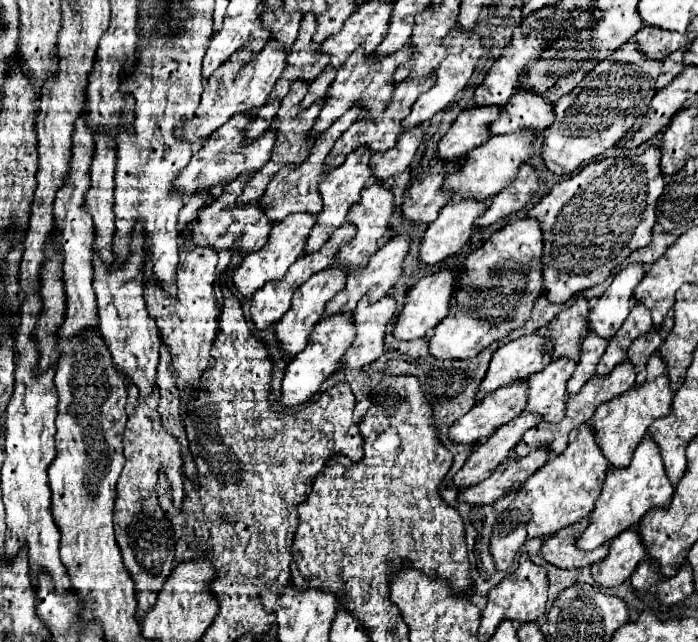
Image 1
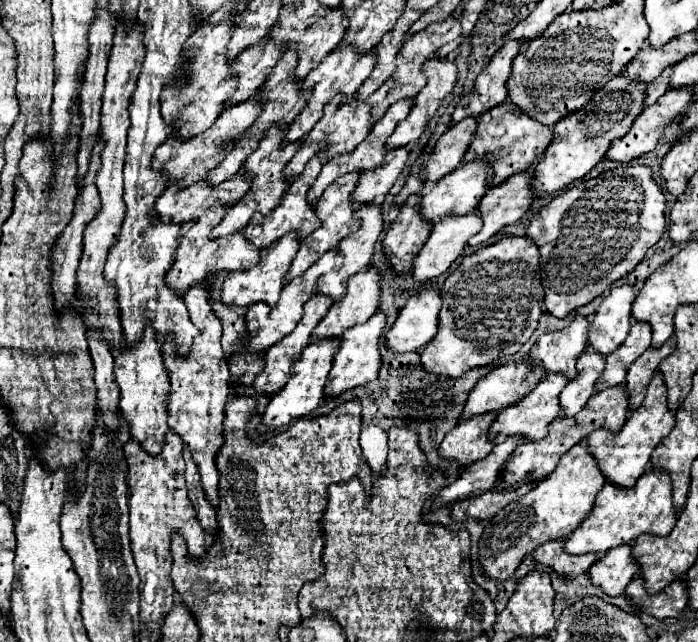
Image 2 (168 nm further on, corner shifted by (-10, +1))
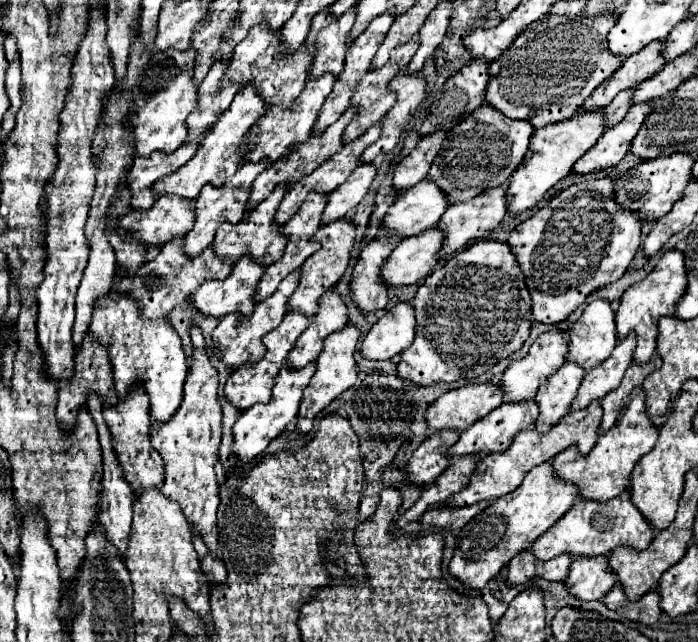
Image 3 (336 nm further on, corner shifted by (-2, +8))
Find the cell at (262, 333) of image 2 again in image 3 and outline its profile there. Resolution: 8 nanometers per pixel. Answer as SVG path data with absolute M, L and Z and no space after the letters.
M294 270L292 274L288 274L280 282L278 290L272 296L268 296L266 300L262 300L260 304L256 304L256 312L252 316L226 314L220 320L220 324L216 326L216 330L212 332L212 336L214 336L214 346L218 348L220 358L226 362L226 366L238 368L238 366L242 366L246 362L256 362L256 360L260 360L264 356L266 348L262 344L262 336L268 334L270 330L274 330L282 322L284 314L288 312L288 296L292 296L292 292L294 292L294 288L298 284L300 284L300 270Z

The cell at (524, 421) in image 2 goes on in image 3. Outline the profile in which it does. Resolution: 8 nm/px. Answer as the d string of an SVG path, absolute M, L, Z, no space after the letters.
M524 400L524 402L512 402L512 404L502 404L498 406L496 410L492 410L488 416L476 420L468 430L464 430L458 438L458 442L448 448L448 454L452 456L462 456L462 454L474 454L474 452L480 452L480 454L492 454L492 452L500 452L504 448L508 448L508 444L512 442L512 438L528 428L530 424L536 422L540 414L540 408L536 404L536 400Z

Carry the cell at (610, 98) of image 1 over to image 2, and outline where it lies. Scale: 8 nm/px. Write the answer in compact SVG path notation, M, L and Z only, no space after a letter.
M620 73L612 81L608 81L600 91L596 91L594 99L590 99L588 105L558 121L552 131L552 143L544 151L544 157L542 161L538 161L534 175L530 179L530 187L536 193L536 197L548 197L568 187L572 181L584 179L586 173L600 159L604 159L604 153L608 151L610 143L616 137L624 137L630 131L634 119L642 111L644 95L646 95L644 83L630 81L624 73Z

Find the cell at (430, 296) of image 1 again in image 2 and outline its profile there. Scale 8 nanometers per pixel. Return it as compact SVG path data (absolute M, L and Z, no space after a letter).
M434 289L420 291L400 309L398 319L384 335L384 347L392 353L408 353L424 347L438 331L440 295Z

